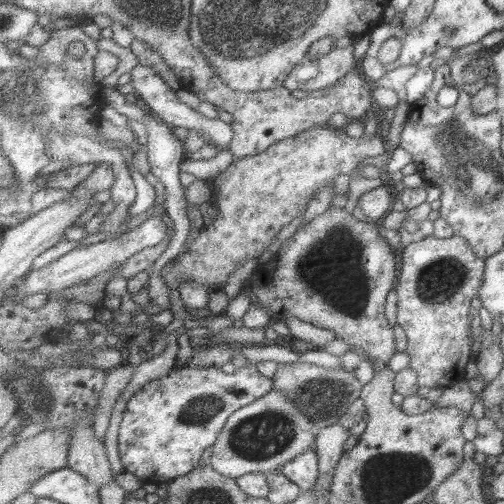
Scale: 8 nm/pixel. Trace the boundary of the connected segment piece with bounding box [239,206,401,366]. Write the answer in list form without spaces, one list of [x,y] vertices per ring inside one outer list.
[[[333,207],[328,208],[319,216],[313,217],[308,223],[301,225],[301,228],[295,232],[295,236],[291,238],[289,248],[286,248],[282,253],[275,253],[271,261],[265,262],[259,266],[259,272],[255,272],[249,276],[249,280],[241,287],[239,294],[246,292],[251,297],[253,305],[263,305],[269,309],[269,314],[277,320],[282,320],[287,324],[289,318],[296,316],[309,322],[315,326],[331,330],[337,334],[337,338],[346,340],[350,345],[362,348],[370,354],[371,359],[377,364],[383,366],[396,350],[396,338],[394,337],[394,326],[391,326],[385,318],[385,302],[387,302],[387,294],[395,289],[399,277],[399,267],[401,265],[400,254],[390,245],[387,239],[380,234],[380,227],[375,222],[369,220],[362,221],[358,219],[353,213],[350,213],[346,208]]]

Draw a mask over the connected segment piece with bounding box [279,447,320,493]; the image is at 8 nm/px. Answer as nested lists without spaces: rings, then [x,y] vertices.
[[[315,447],[284,464],[279,472],[286,474],[296,482],[302,493],[314,490],[317,479],[320,477],[320,458]]]

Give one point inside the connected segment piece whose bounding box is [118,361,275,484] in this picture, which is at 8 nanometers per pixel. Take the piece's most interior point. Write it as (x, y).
(167, 424)

